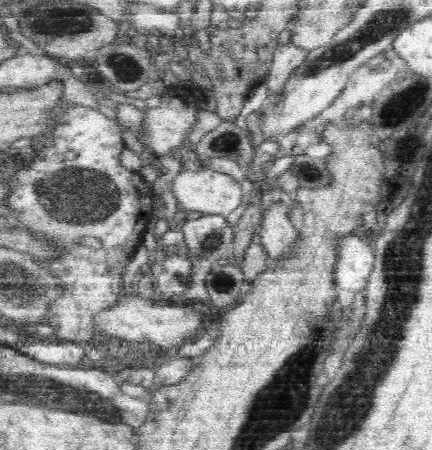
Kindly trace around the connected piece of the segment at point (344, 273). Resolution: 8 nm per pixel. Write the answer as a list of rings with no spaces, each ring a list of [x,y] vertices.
[[[360,236],[348,237],[341,244],[339,256],[335,272],[337,285],[354,295],[362,292],[368,284],[375,263],[372,243]]]

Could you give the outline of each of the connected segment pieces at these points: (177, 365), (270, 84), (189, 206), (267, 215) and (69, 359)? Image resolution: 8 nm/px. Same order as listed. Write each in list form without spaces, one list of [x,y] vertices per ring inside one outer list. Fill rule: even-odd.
[[[173,356],[167,358],[161,358],[159,368],[154,372],[154,378],[152,378],[152,384],[146,388],[146,396],[142,400],[148,404],[153,394],[163,386],[171,384],[178,384],[178,381],[182,380],[184,376],[191,370],[193,364],[190,359],[175,358]]]
[[[290,42],[288,44],[277,44],[272,52],[272,62],[269,73],[266,76],[267,88],[278,90],[282,82],[290,76],[290,70],[303,64],[308,56],[308,50]]]
[[[182,166],[172,180],[172,194],[177,200],[179,209],[186,211],[200,211],[204,215],[218,215],[230,212],[234,206],[238,206],[242,196],[241,185],[232,179],[230,175],[217,172],[211,166],[198,166],[198,168],[186,168]]]
[[[286,197],[280,201],[272,202],[268,208],[262,211],[260,222],[261,245],[271,258],[280,256],[290,248],[290,244],[296,240],[296,231],[292,223],[288,221],[289,203]]]
[[[57,339],[32,340],[32,342],[20,342],[22,346],[17,347],[23,355],[37,360],[43,364],[69,365],[72,367],[80,366],[81,359],[86,353],[87,348],[74,341],[61,341]]]

